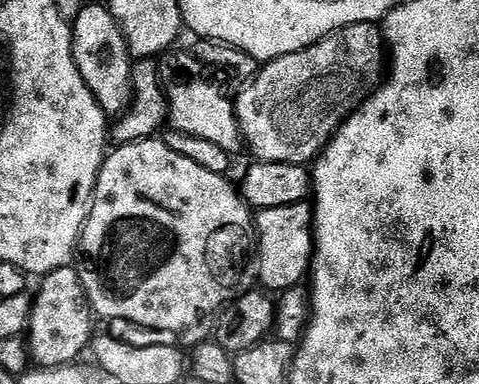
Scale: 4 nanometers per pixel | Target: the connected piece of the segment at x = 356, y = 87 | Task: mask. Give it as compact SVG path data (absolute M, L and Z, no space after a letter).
M362 22L361 24L349 24L340 30L334 30L329 36L325 36L317 44L305 48L301 52L289 56L281 56L272 62L264 62L260 65L259 73L242 87L239 95L234 95L235 115L239 121L239 127L243 133L243 140L246 149L251 149L251 158L261 162L276 162L277 164L297 164L298 166L307 166L314 163L315 159L322 154L327 143L331 141L332 136L339 131L343 121L349 117L352 112L359 108L359 105L371 94L374 94L380 85L381 79L385 74L385 43L383 40L382 29L376 23Z

